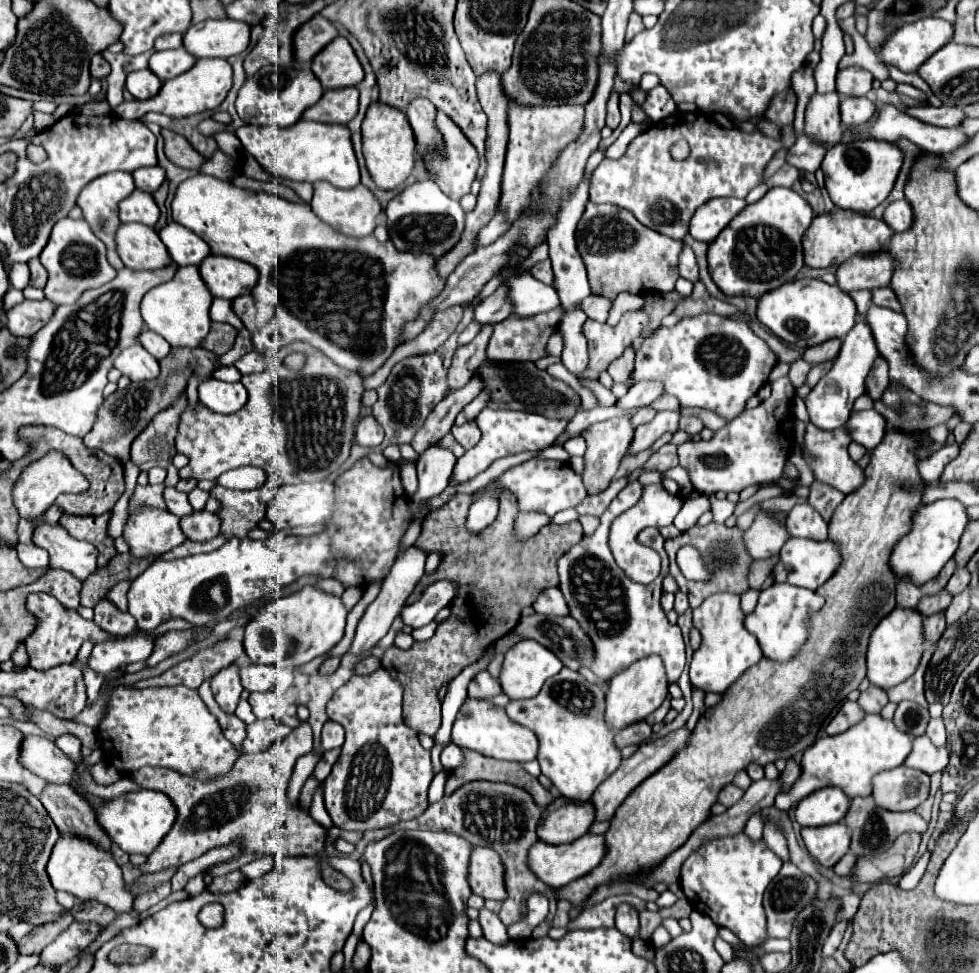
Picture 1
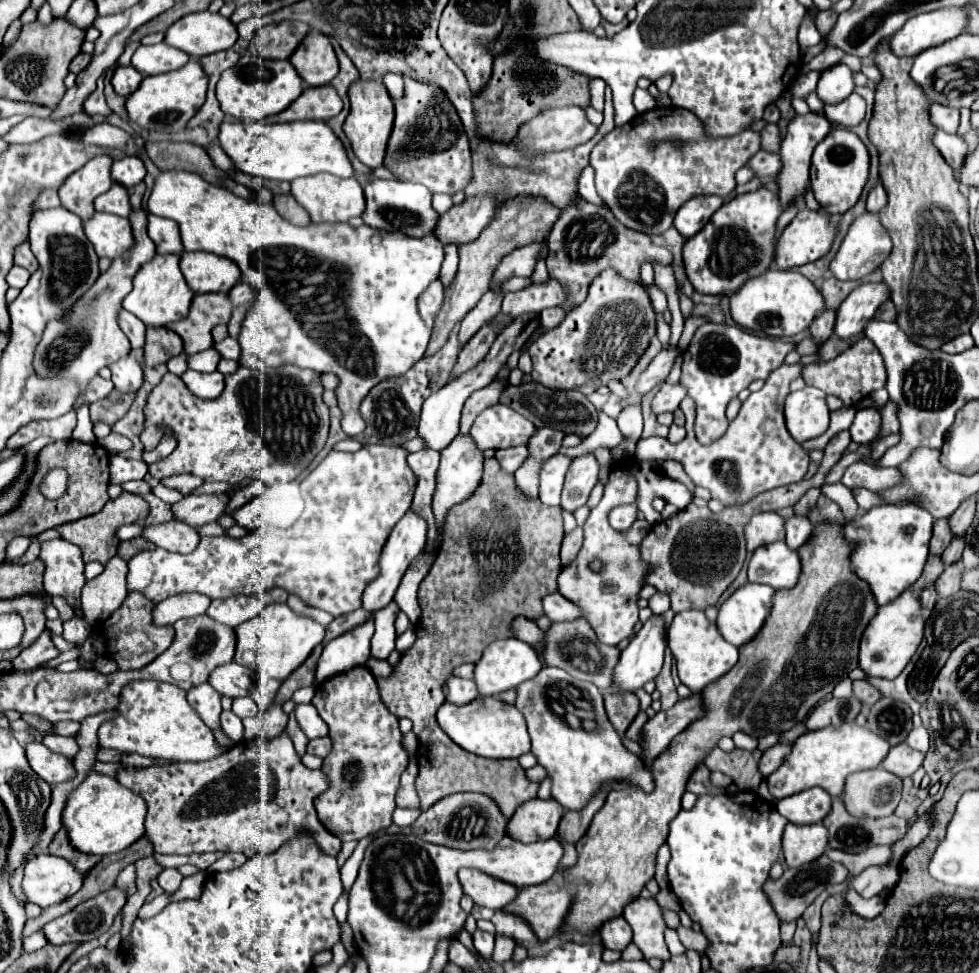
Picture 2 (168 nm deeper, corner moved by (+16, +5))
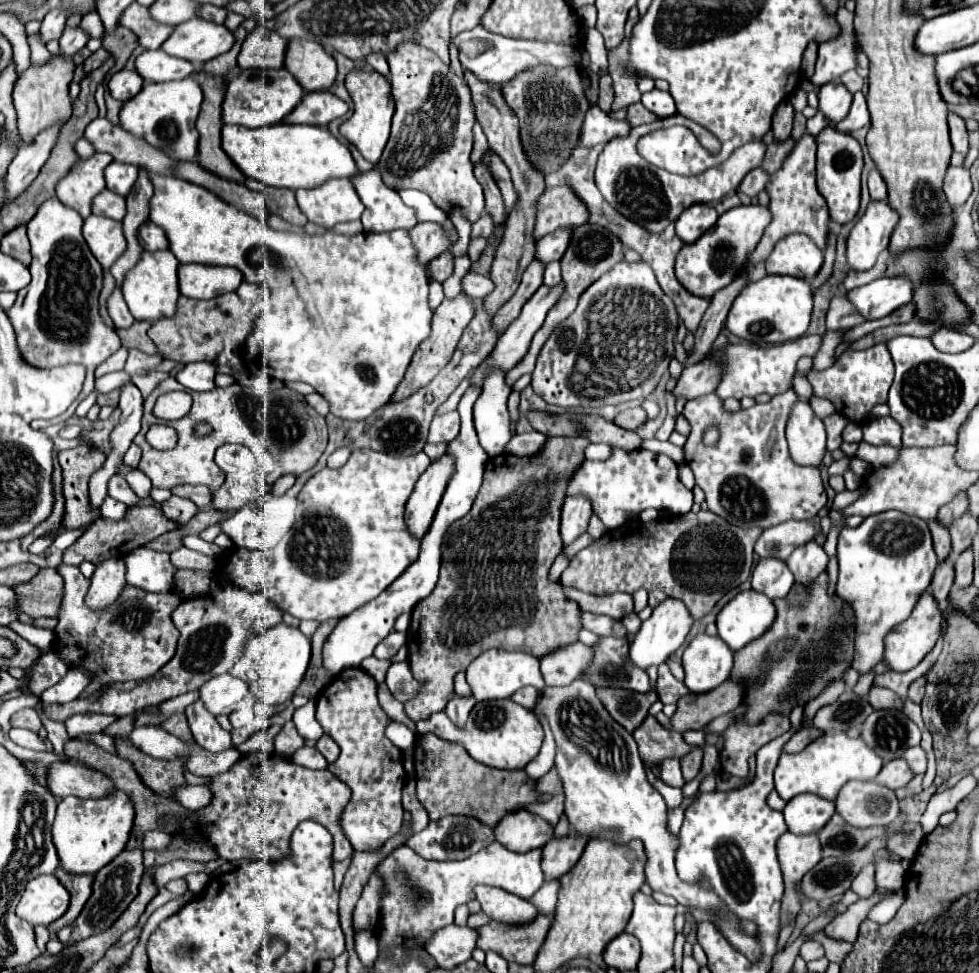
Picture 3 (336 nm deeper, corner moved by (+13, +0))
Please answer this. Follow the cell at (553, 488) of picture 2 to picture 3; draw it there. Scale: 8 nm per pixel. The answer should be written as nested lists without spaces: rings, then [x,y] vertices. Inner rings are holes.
[[[611,447],[611,457],[605,461],[585,459],[577,467],[575,475],[567,481],[567,495],[589,495],[593,511],[599,515],[603,525],[613,531],[627,521],[627,515],[639,515],[643,509],[665,509],[675,515],[683,515],[693,507],[693,493],[683,487],[677,479],[677,463],[655,451],[635,449],[625,451],[621,447]]]

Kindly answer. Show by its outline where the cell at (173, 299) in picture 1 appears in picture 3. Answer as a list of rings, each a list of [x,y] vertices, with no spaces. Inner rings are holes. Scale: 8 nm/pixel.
[[[145,251],[141,255],[141,261],[127,273],[125,283],[123,283],[123,297],[129,305],[131,315],[137,321],[149,321],[155,323],[163,317],[171,317],[175,315],[175,307],[177,307],[177,299],[179,299],[179,285],[177,285],[177,267],[179,261],[175,259],[175,255],[171,255],[171,251]]]

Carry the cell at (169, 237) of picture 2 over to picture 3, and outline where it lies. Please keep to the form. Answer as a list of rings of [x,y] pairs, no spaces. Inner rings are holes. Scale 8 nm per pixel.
[[[151,221],[139,229],[139,241],[145,251],[167,249],[167,235],[163,235],[163,229]]]

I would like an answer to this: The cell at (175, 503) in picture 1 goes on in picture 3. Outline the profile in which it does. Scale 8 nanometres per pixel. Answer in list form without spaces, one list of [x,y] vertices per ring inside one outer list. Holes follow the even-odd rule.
[[[113,475],[109,479],[109,495],[121,503],[125,503],[127,507],[133,507],[133,505],[139,505],[141,499],[137,497],[137,493],[127,485],[125,479],[121,479],[119,475]]]

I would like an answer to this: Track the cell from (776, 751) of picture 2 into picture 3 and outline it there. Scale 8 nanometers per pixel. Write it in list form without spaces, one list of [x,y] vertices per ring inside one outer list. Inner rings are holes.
[[[803,727],[801,731],[797,731],[797,733],[783,745],[783,753],[799,753],[799,751],[803,751],[811,741],[815,741],[819,735],[821,735],[819,729],[815,729],[815,727],[805,729],[805,727]]]

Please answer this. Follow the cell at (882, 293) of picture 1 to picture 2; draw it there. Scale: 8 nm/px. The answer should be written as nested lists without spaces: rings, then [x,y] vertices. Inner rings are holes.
[[[892,300],[884,302],[884,306],[880,306],[880,310],[876,312],[876,320],[894,322],[894,320],[896,320],[896,316],[898,316],[898,312],[896,312],[896,308],[894,308],[894,302],[892,302]]]

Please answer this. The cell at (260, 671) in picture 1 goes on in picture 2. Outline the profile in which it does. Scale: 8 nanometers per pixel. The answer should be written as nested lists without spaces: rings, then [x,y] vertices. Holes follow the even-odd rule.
[[[230,662],[216,668],[210,674],[208,682],[220,696],[228,696],[234,700],[234,698],[242,698],[250,694],[252,684],[254,684],[254,674],[246,666]]]

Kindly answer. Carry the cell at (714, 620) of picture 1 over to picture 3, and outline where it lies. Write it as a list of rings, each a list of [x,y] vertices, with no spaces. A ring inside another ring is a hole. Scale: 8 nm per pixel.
[[[697,633],[683,651],[685,685],[691,693],[707,693],[727,681],[733,651],[719,637]]]

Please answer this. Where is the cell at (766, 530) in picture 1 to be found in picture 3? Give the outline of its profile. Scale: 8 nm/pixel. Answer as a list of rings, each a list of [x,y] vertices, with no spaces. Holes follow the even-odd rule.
[[[819,517],[811,521],[785,521],[775,527],[769,527],[761,533],[755,543],[755,553],[759,557],[777,557],[787,559],[799,543],[807,543],[815,539],[819,531]]]

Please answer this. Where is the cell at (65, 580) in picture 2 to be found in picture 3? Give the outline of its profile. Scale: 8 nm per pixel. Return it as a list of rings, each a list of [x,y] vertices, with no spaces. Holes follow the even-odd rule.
[[[61,563],[57,571],[63,577],[65,587],[59,623],[55,627],[57,643],[53,645],[53,651],[57,651],[69,667],[85,667],[93,673],[93,681],[81,693],[81,697],[95,693],[109,683],[147,679],[175,655],[179,631],[173,627],[171,613],[179,605],[177,593],[149,593],[127,585],[117,603],[113,603],[109,609],[91,611],[83,601],[89,579],[83,577],[79,567]]]

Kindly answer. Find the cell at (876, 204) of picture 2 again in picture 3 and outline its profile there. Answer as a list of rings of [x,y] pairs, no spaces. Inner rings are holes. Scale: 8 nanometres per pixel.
[[[873,169],[869,173],[869,193],[871,193],[873,201],[885,201],[887,199],[887,187],[885,187],[885,181],[877,169]]]

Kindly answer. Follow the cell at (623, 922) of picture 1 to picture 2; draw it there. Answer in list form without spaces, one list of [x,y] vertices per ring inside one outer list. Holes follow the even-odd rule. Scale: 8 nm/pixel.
[[[618,916],[602,926],[600,938],[604,942],[604,948],[622,952],[632,942],[632,928],[628,926],[628,922],[622,916]]]

